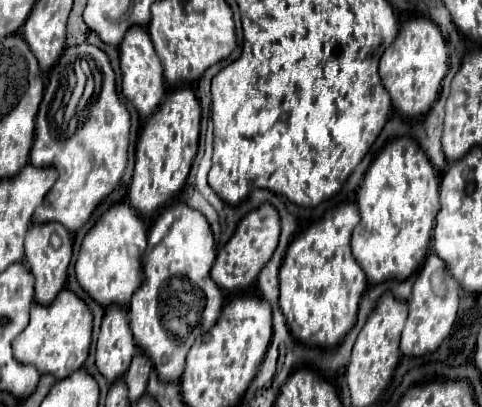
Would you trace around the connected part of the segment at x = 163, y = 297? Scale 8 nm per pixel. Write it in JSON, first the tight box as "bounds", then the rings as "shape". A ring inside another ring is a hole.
{"bounds":[128,202,224,382],"shape":[[[184,202],[172,204],[162,210],[162,214],[156,218],[148,234],[148,248],[144,252],[146,282],[134,292],[128,314],[130,314],[130,330],[134,334],[136,346],[140,346],[142,350],[146,350],[146,354],[150,354],[150,360],[154,362],[158,378],[162,378],[164,382],[180,380],[190,346],[198,336],[202,336],[214,326],[214,322],[222,312],[224,294],[210,278],[210,266],[214,258],[216,258],[214,238],[206,218],[198,210],[192,210]]]}

